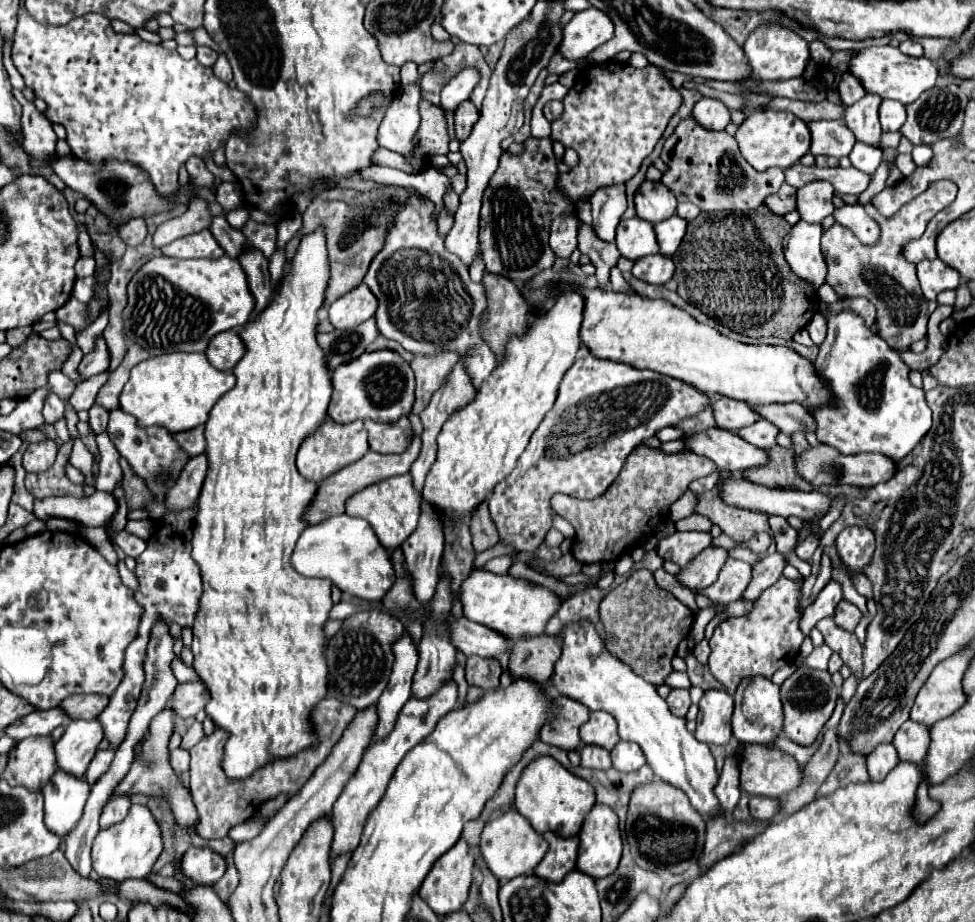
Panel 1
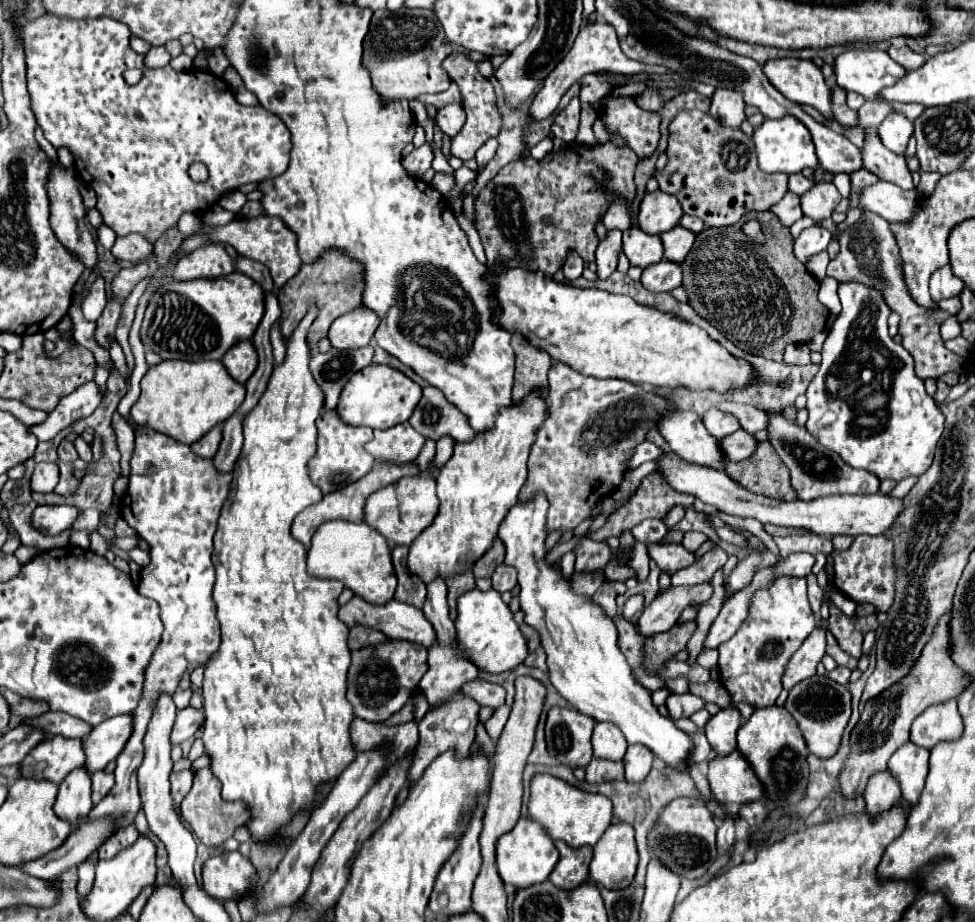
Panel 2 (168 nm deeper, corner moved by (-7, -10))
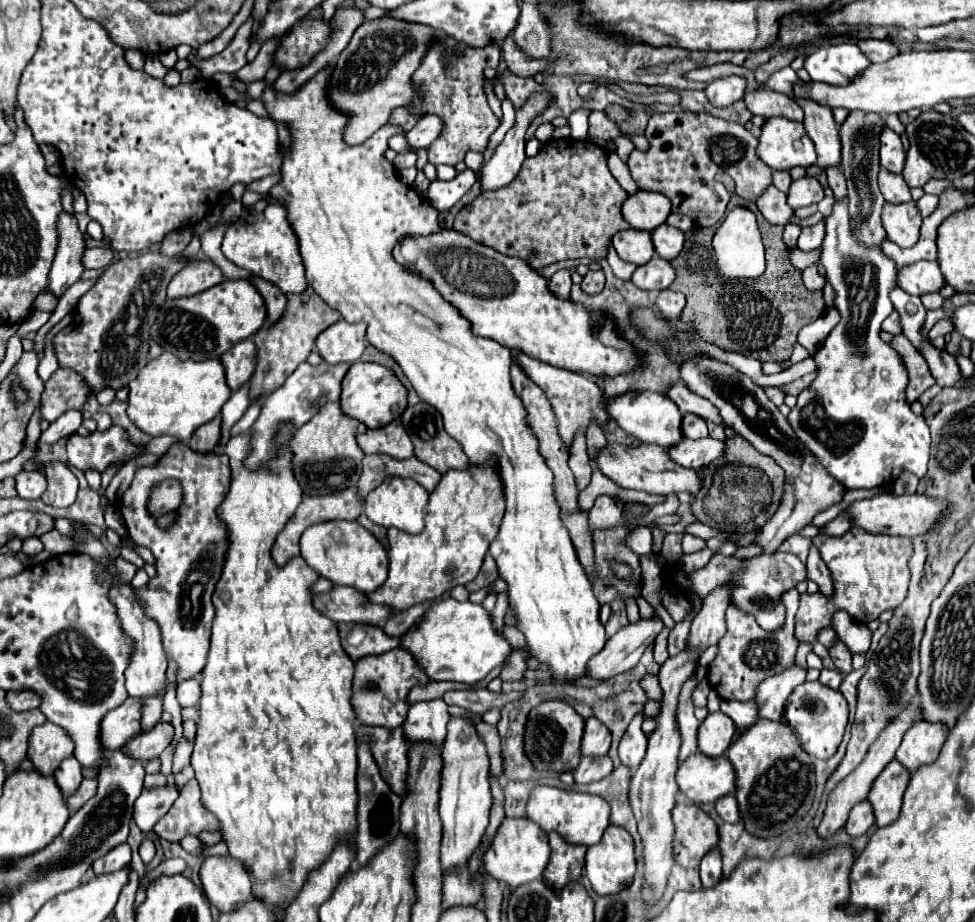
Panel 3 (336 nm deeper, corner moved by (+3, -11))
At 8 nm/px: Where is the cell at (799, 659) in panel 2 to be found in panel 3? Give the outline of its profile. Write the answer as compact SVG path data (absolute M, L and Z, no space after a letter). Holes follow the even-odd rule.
M793 665L785 669L777 677L765 679L757 687L757 697L753 699L759 707L757 719L769 719L769 721L781 721L785 711L785 701L793 693L797 685L805 681L805 669Z

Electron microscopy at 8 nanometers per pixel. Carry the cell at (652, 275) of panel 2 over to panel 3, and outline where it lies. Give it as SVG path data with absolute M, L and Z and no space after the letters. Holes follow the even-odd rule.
M655 255L647 265L641 265L633 273L633 283L645 291L663 291L675 279L675 269L669 261Z

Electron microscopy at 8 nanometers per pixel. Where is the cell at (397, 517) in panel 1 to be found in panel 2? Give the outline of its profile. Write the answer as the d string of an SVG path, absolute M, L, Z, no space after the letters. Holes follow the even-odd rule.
M419 474L401 478L367 496L363 520L367 526L375 528L381 536L385 536L389 546L409 546L419 536L419 532L433 522L437 508L439 500L435 496L435 478Z

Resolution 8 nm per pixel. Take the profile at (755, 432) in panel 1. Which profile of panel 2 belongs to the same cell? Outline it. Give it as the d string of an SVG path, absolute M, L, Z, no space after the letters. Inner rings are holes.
M741 430L741 432L733 432L733 434L725 436L723 440L719 440L719 444L721 444L727 460L741 462L741 460L755 454L755 448L759 446L759 440L753 434Z

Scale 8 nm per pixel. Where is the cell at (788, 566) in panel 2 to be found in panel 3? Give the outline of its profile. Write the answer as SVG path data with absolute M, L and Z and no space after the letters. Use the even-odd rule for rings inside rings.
M775 551L771 555L759 555L753 559L715 555L705 567L693 573L685 573L681 565L675 565L675 583L681 587L681 591L703 599L715 587L729 587L731 603L737 605L739 609L745 609L745 613L753 613L757 625L761 625L761 629L765 631L777 631L781 629L781 625L785 625L785 605L781 603L781 595L797 587L797 583L805 579L807 571L801 559L793 553L781 553L781 551Z

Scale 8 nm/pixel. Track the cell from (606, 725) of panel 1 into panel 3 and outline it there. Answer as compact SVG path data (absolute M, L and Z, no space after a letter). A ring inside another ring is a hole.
M597 717L585 719L581 753L589 755L589 757L601 757L601 755L607 755L609 745L611 745L609 729Z

